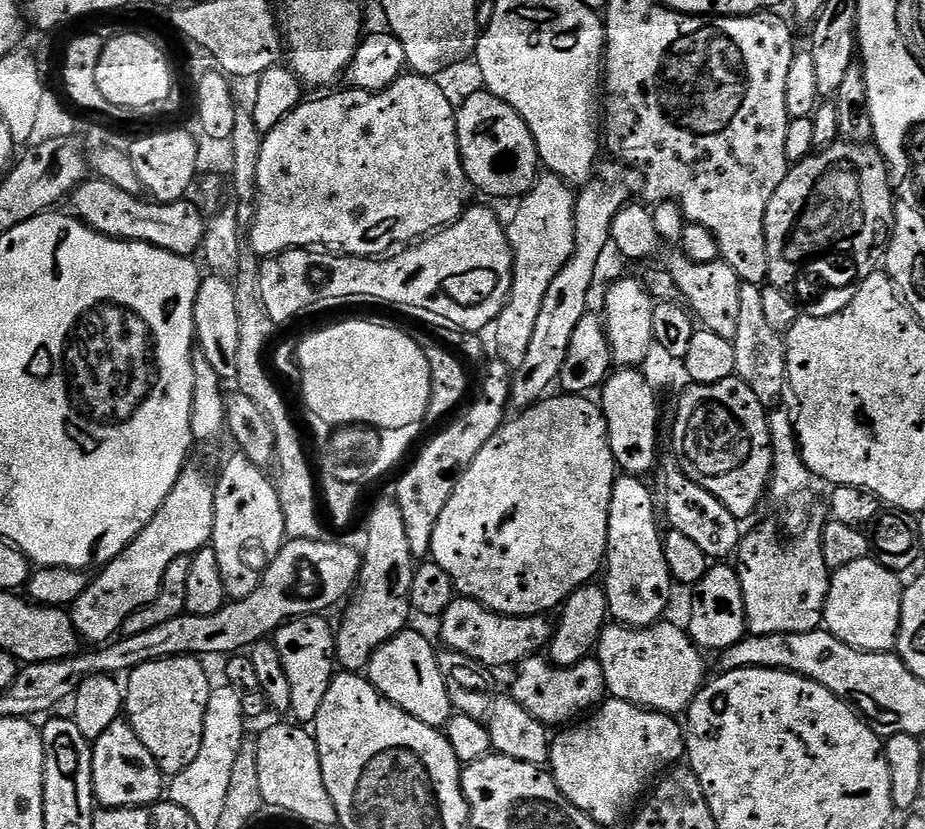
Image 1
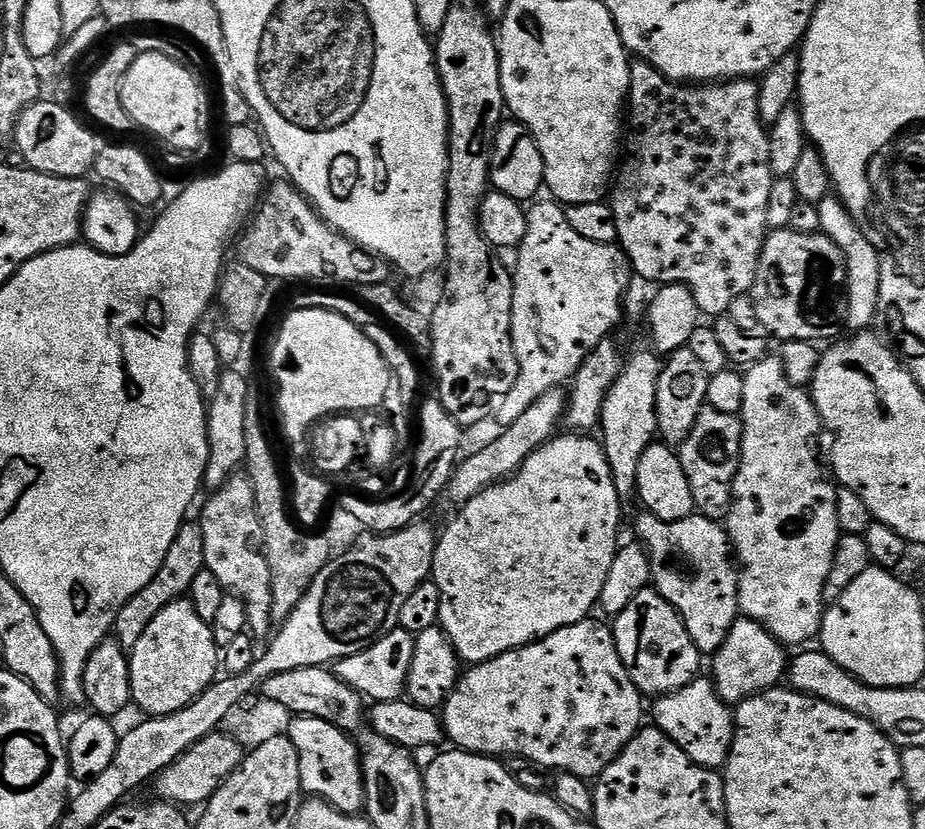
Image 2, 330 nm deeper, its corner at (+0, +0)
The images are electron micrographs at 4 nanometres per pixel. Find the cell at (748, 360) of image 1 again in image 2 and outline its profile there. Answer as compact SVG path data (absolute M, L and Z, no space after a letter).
M769 354L764 357L763 360L758 361L757 364L752 364L743 373L744 385L746 386L746 394L742 394L742 410L740 411L739 417L744 425L744 441L740 447L740 468L736 472L736 480L732 484L732 509L728 511L726 517L726 531L728 534L729 541L734 549L735 559L738 561L738 579L740 582L740 612L743 613L747 619L757 620L763 628L770 633L775 640L779 640L781 644L785 646L791 646L791 644L800 644L796 646L804 646L807 640L815 641L820 635L820 621L824 618L826 611L826 601L824 598L824 587L826 586L826 578L830 574L830 566L834 562L834 550L838 546L840 537L842 535L840 527L838 526L838 514L836 513L836 490L837 485L833 483L831 479L824 480L824 472L826 476L826 468L820 465L820 456L816 453L816 439L819 438L820 432L822 433L822 421L820 416L816 412L816 403L811 398L811 395L805 389L800 388L794 382L790 382L790 378L786 378L786 370L782 366L779 355Z

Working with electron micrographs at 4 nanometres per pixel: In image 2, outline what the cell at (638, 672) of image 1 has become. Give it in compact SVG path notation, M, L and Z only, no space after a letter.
M697 678L677 689L666 692L651 705L650 720L664 732L698 766L713 770L723 769L732 749L734 712L716 692L716 685L708 678Z

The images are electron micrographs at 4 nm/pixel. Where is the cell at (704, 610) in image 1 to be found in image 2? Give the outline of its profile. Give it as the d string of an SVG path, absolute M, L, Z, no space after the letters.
M651 514L643 515L636 520L636 532L652 567L651 587L666 598L670 606L674 606L701 653L716 653L740 612L738 568L725 525L699 514L678 522L659 520Z

